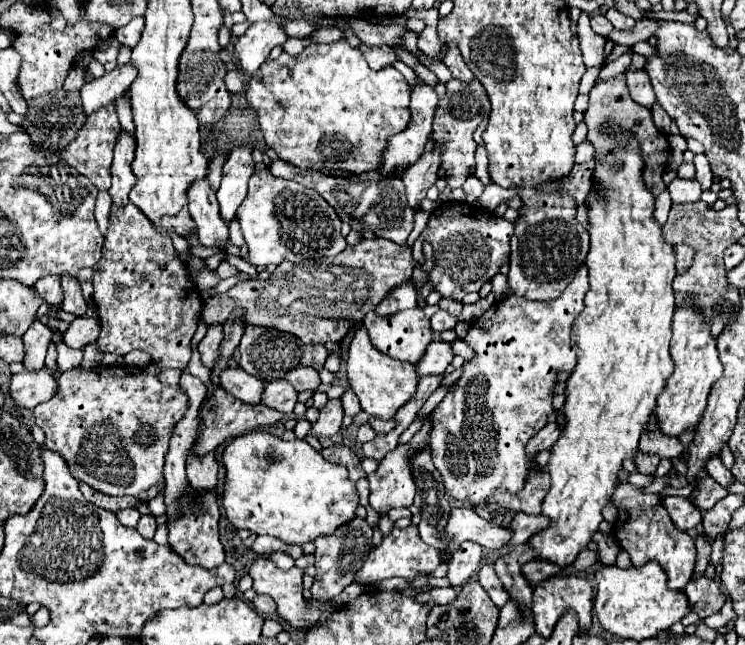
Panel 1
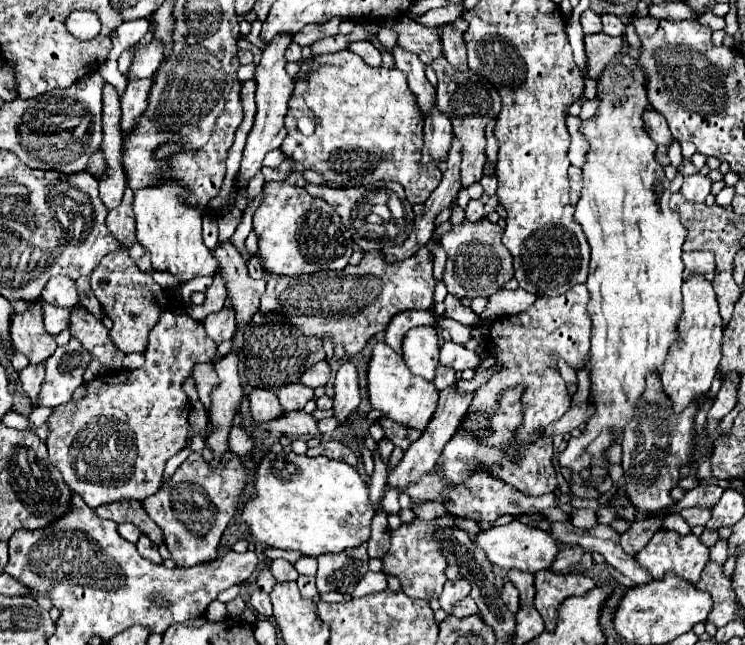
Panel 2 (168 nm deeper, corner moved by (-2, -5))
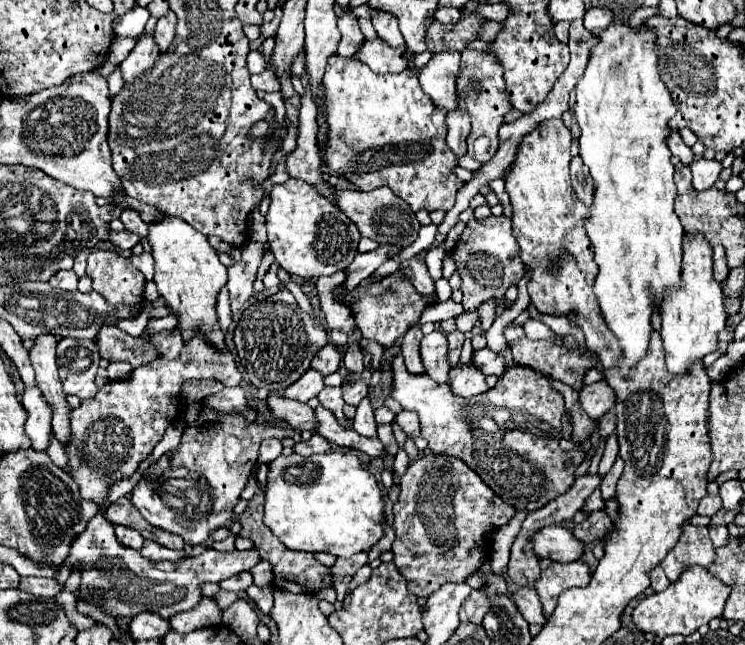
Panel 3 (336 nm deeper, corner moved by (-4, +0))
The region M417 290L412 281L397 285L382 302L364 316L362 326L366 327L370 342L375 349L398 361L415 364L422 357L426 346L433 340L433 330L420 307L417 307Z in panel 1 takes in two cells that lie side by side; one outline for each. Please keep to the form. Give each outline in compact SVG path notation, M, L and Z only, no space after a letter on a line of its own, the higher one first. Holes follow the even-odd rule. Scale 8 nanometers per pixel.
M412 281L397 285L376 306L378 315L388 316L417 306L417 290Z
M414 307L399 313L393 313L388 316L378 315L375 310L371 310L364 316L362 326L366 327L370 342L375 349L386 353L398 361L415 364L419 357L422 357L426 346L433 340L433 330L430 328L430 320L427 319L420 307Z

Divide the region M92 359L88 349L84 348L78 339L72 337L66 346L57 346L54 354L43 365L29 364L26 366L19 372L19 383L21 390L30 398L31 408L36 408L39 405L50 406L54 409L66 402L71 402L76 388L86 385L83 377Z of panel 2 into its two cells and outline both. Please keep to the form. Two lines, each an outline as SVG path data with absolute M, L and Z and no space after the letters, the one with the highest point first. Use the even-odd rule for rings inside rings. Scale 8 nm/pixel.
M74 337L66 346L57 346L45 365L45 379L39 395L39 406L53 409L71 402L78 386L86 385L84 374L92 361L88 349Z
M29 364L19 372L21 390L30 398L31 408L39 405L39 395L45 379L45 365Z

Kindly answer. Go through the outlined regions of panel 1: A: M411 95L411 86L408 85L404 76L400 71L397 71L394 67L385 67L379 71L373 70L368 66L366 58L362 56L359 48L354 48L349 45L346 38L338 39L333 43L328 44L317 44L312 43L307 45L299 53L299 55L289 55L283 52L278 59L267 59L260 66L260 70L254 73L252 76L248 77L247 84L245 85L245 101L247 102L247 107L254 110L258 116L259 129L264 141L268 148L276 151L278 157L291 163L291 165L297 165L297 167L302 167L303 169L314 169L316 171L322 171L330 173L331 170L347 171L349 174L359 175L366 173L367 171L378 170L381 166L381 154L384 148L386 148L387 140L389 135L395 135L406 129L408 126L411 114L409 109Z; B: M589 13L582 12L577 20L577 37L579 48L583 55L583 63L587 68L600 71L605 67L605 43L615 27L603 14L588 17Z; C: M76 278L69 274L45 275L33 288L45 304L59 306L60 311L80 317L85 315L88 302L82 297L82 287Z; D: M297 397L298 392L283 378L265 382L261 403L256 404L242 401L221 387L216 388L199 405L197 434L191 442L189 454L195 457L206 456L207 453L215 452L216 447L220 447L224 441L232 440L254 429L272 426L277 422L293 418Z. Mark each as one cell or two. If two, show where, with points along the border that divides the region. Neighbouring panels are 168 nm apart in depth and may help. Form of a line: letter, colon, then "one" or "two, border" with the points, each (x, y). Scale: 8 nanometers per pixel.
A: one
B: two, border (591, 17), (589, 19), (591, 28), (606, 38)
C: two, border (60, 276), (62, 300), (58, 305)
D: two, border (261, 403), (275, 408), (286, 418)

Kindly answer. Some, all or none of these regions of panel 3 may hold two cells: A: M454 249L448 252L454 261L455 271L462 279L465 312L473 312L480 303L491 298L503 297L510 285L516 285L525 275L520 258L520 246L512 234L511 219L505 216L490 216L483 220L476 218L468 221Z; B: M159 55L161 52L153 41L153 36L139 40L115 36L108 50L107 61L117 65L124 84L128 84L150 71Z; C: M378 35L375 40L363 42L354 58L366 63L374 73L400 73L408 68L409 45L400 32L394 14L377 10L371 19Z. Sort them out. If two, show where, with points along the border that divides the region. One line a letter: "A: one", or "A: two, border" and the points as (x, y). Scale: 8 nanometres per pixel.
A: one
B: two, border (137, 40), (128, 54), (118, 67)
C: two, border (378, 38), (394, 48), (401, 48), (407, 51)

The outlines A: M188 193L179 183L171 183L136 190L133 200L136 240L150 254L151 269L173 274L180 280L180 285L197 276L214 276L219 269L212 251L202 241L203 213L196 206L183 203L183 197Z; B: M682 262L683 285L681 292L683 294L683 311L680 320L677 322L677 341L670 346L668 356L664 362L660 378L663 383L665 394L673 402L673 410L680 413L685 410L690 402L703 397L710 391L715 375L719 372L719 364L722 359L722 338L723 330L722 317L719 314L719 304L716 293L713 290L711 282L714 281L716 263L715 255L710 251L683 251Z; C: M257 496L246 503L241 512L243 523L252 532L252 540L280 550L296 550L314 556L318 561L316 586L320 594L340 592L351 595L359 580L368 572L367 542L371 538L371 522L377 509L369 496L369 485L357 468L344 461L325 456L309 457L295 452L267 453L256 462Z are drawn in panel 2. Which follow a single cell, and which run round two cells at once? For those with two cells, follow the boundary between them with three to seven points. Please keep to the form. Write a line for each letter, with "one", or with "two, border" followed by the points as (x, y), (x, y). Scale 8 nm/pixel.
A: one
B: two, border (685, 279), (691, 273), (700, 273), (710, 282)
C: two, border (366, 543), (364, 542), (355, 548), (349, 548), (341, 552), (324, 552), (315, 557)

